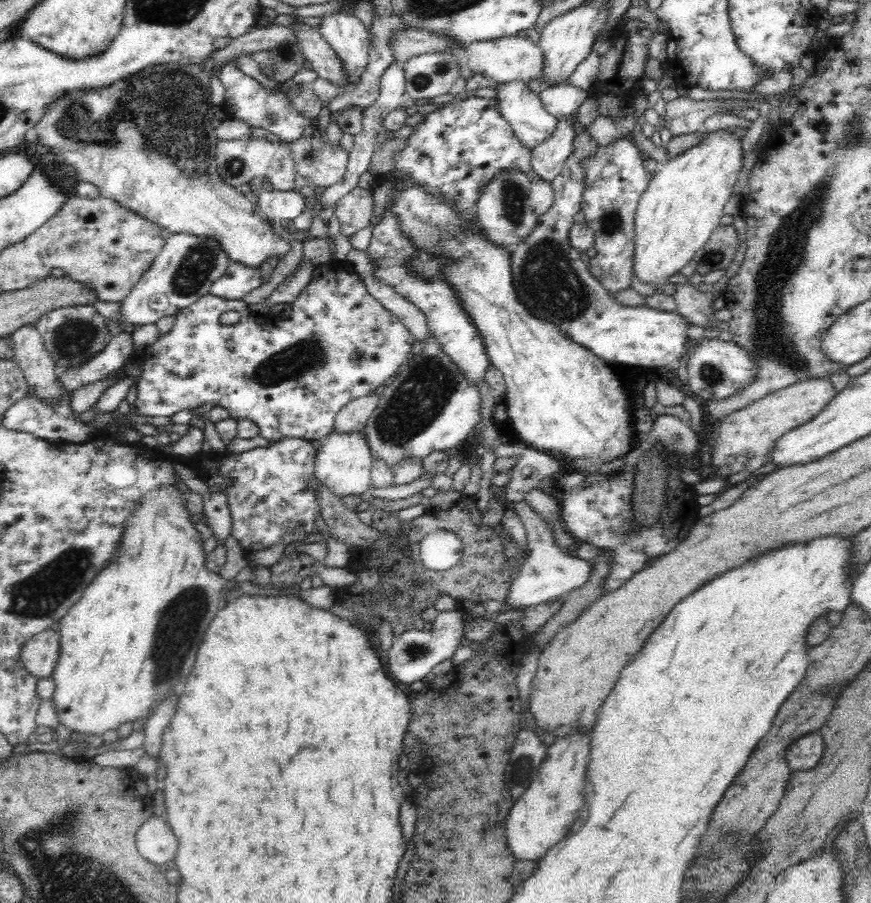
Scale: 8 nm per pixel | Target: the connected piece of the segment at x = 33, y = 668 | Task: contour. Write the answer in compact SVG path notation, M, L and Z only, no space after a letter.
M51 629L43 630L29 638L20 646L21 666L32 675L41 679L52 674L59 652L59 634Z

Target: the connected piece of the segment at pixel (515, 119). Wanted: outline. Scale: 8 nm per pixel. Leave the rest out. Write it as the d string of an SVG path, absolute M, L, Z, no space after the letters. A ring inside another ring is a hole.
M524 81L501 83L497 101L502 116L511 124L519 141L530 149L548 140L556 130L557 118L546 110L541 98L526 87Z

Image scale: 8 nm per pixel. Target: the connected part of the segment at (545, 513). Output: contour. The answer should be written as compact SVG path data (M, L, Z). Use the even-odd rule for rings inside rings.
M532 489L526 493L524 499L545 521L556 546L561 549L565 548L565 552L574 554L580 542L565 529L560 502L538 489Z

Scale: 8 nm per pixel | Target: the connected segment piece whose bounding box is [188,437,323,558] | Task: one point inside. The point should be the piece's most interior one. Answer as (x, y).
(269, 490)

